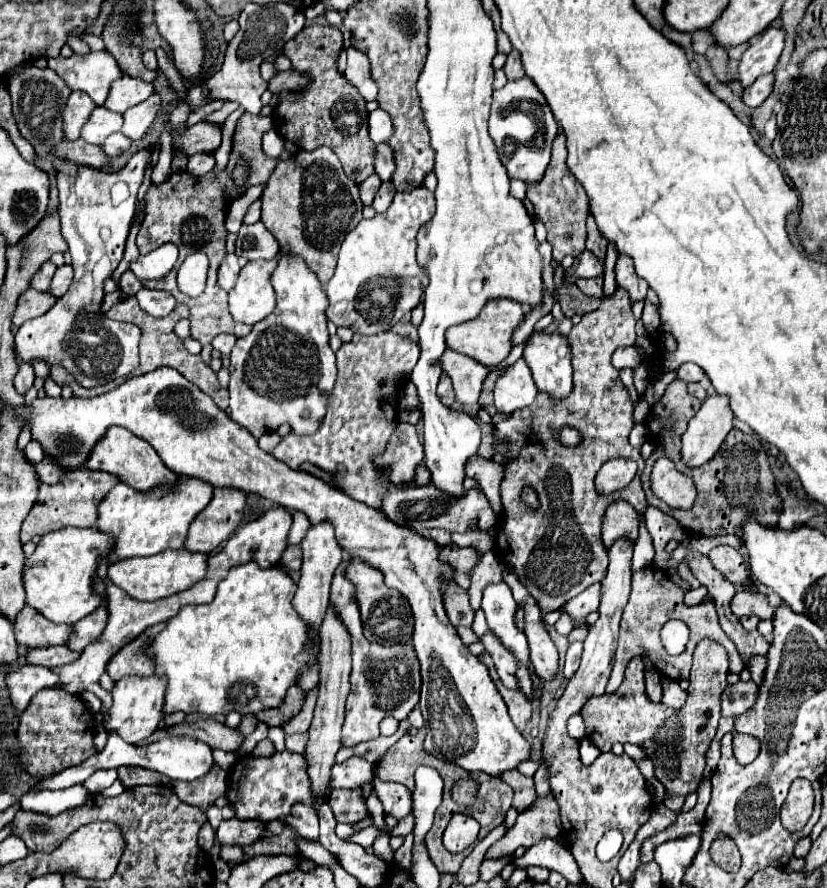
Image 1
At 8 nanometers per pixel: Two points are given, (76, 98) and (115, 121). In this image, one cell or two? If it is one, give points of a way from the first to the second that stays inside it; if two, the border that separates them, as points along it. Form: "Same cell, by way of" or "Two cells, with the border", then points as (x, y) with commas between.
Two cells, with the border (80, 137), (83, 126), (87, 123), (89, 116), (93, 113), (93, 110), (96, 108), (96, 106)

